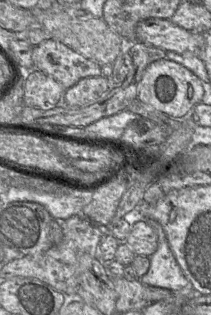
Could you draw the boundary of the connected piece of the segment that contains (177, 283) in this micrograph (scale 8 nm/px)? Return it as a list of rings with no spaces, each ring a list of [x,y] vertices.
[[[137,209],[123,217],[131,226],[143,220],[157,233],[158,247],[150,258],[150,267],[145,275],[139,278],[145,286],[159,287],[174,292],[189,289],[189,281],[182,273],[169,247],[162,225],[154,219],[141,217]]]

